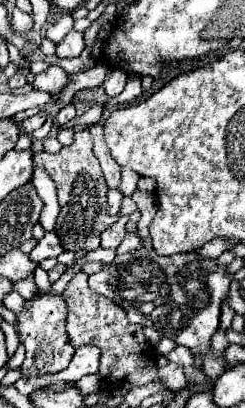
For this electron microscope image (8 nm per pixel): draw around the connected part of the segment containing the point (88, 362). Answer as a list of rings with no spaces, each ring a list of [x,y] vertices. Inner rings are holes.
[[[93,345],[77,347],[71,363],[63,371],[43,375],[43,377],[35,377],[35,379],[21,379],[21,383],[25,383],[23,389],[39,389],[39,387],[53,385],[53,383],[75,383],[85,375],[97,373],[99,355],[101,355],[101,351],[97,351],[97,347],[93,347]]]

